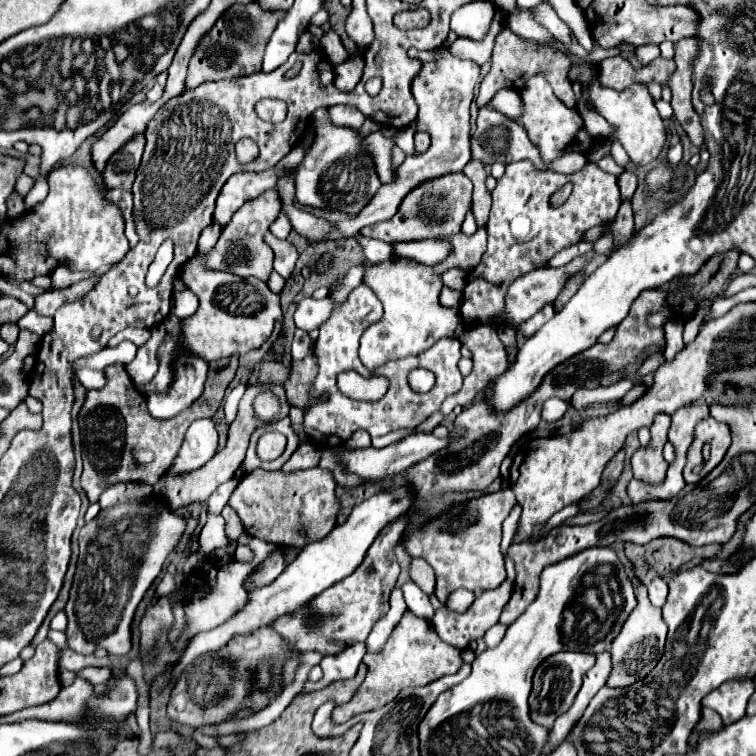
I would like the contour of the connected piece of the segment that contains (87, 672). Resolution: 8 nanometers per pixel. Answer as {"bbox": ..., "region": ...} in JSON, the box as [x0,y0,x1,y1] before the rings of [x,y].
{"bbox":[76,668,112,686],"region":[[[84,668],[84,670],[76,672],[76,676],[80,676],[80,678],[88,680],[90,684],[98,686],[98,684],[108,682],[108,678],[112,678],[112,672],[110,672],[110,668]]]}

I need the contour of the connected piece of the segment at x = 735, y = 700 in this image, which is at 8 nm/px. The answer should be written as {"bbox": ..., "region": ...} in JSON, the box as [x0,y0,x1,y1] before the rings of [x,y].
{"bbox":[702,680,754,724],"region":[[[742,680],[742,682],[728,682],[710,692],[702,704],[706,708],[716,710],[722,716],[724,724],[734,724],[738,718],[744,718],[748,698],[754,694],[754,682]]]}

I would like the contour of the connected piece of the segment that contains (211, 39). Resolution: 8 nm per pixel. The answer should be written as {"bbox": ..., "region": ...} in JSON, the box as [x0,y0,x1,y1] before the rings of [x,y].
{"bbox":[186,2,282,90],"region":[[[258,2],[250,4],[234,4],[228,8],[212,30],[198,42],[194,56],[188,64],[186,76],[186,90],[192,90],[204,82],[214,82],[232,76],[248,76],[262,68],[262,54],[268,44],[268,38],[282,18],[282,12],[268,12],[258,6]]]}

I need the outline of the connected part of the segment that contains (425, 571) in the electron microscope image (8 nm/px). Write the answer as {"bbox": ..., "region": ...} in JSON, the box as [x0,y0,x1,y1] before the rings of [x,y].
{"bbox":[410,558,434,596],"region":[[[420,558],[412,560],[410,578],[412,578],[412,582],[416,582],[420,586],[420,590],[424,594],[430,596],[434,592],[434,574],[432,574],[432,568],[426,562],[422,562]]]}

